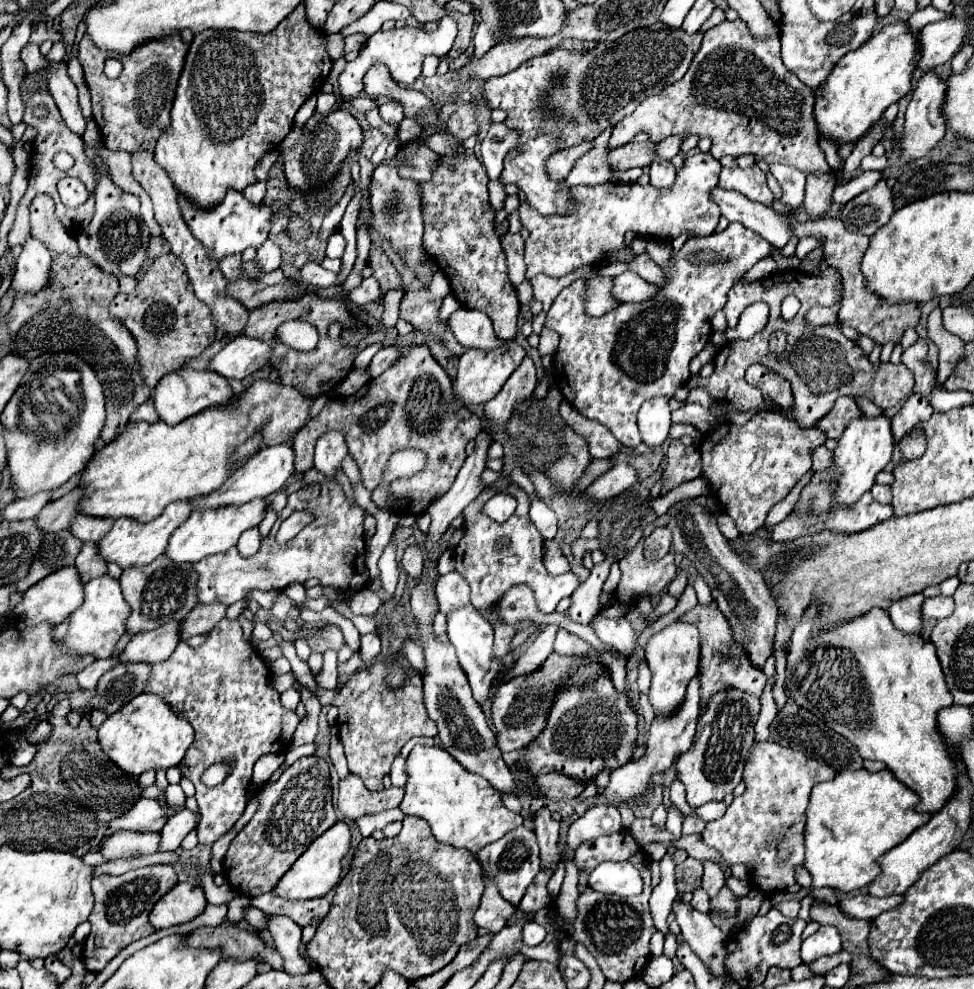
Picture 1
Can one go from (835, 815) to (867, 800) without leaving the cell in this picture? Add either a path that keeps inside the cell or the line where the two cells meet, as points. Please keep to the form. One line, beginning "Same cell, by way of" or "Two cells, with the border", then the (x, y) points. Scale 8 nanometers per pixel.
Same cell, by way of (849, 801)

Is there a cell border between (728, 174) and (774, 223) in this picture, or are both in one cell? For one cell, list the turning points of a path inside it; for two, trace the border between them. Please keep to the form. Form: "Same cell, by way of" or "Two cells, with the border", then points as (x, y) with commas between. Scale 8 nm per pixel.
Two cells, with the border (718, 185), (720, 188), (723, 188), (724, 190), (733, 190), (741, 192), (750, 200), (760, 202), (760, 204), (772, 206)

